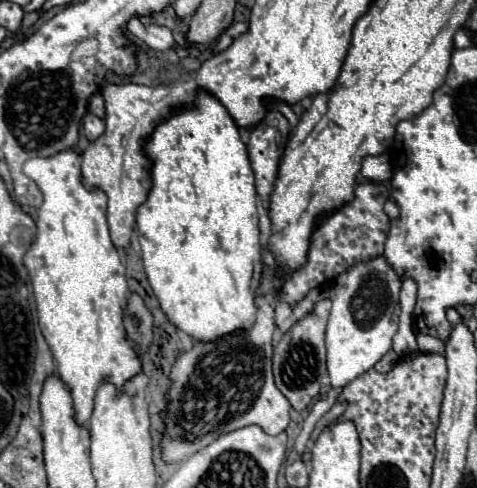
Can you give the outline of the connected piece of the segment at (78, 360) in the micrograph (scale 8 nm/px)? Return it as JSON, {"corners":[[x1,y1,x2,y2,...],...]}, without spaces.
{"corners":[[76,148,58,152,48,158,32,158,24,164,24,174,32,178,44,194,44,202,38,208,36,218,36,240,24,256,24,266,30,272,34,296,38,304,38,320,42,334,56,360,56,374,68,386,74,398,76,420,88,422,94,408,94,396,98,386,106,380,122,388,126,380,142,370,140,358,134,352,134,344,124,338,122,312,128,296,126,270,118,248,110,240,106,222,106,194,100,188,88,190,82,184,82,154]]}

